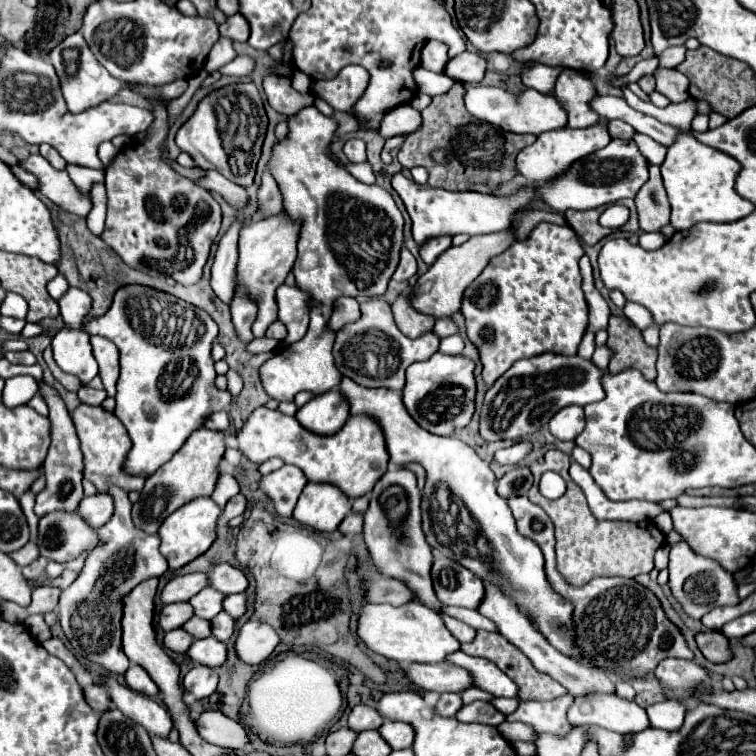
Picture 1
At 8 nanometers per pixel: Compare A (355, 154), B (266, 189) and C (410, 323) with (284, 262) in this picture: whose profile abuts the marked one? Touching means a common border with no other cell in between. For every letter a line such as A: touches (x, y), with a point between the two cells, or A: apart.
A: apart
B: touches (272, 216)
C: apart

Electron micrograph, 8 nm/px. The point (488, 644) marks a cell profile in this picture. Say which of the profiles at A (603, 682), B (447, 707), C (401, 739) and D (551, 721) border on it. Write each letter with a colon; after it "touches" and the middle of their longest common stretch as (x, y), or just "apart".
A: touches (531, 661)
B: apart
C: apart
D: touches (542, 700)

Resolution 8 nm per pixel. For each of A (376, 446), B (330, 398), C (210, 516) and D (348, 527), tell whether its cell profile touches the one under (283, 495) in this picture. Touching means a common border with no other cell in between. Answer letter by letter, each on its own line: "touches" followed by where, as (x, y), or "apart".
A: touches (299, 469)
B: apart
C: apart
D: apart

